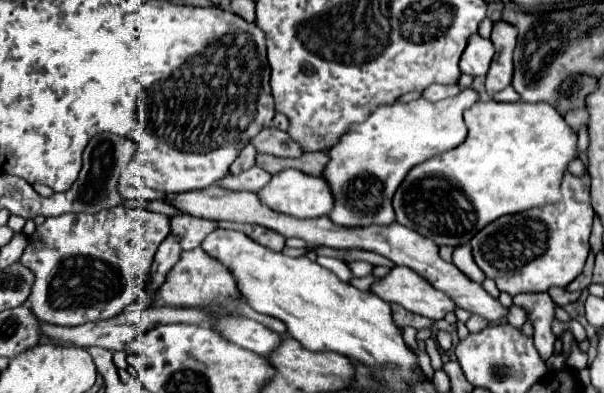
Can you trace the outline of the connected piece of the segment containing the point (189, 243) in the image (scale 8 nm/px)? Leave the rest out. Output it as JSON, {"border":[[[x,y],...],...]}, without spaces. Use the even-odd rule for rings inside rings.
{"border":[[[177,214],[171,218],[171,232],[175,232],[175,236],[181,238],[185,250],[197,248],[203,242],[203,238],[215,228],[219,228],[217,222],[205,218],[195,218],[187,214]]]}

